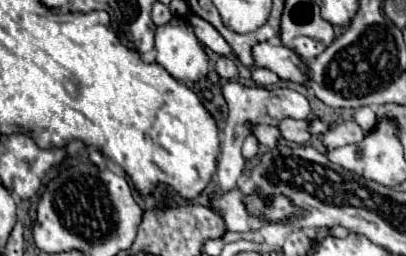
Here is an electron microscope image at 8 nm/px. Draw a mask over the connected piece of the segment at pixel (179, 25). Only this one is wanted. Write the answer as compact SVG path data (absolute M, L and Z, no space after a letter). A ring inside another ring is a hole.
M176 19L156 31L156 63L160 63L178 81L204 81L210 59L188 23Z

